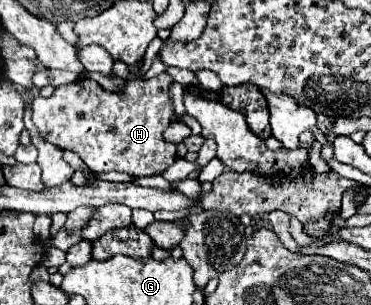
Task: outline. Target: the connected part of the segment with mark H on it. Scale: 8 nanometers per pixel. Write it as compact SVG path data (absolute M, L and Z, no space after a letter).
M160 73L150 79L130 79L120 93L104 91L96 81L82 79L70 85L56 87L56 91L50 97L36 97L32 101L32 121L36 123L40 135L60 147L60 149L72 149L76 151L82 161L90 167L90 171L96 173L108 173L108 171L122 171L132 177L142 175L160 175L164 173L174 161L176 161L176 145L162 139L164 129L168 123L172 123L174 109L168 97L168 87L174 83L172 77L166 73Z

